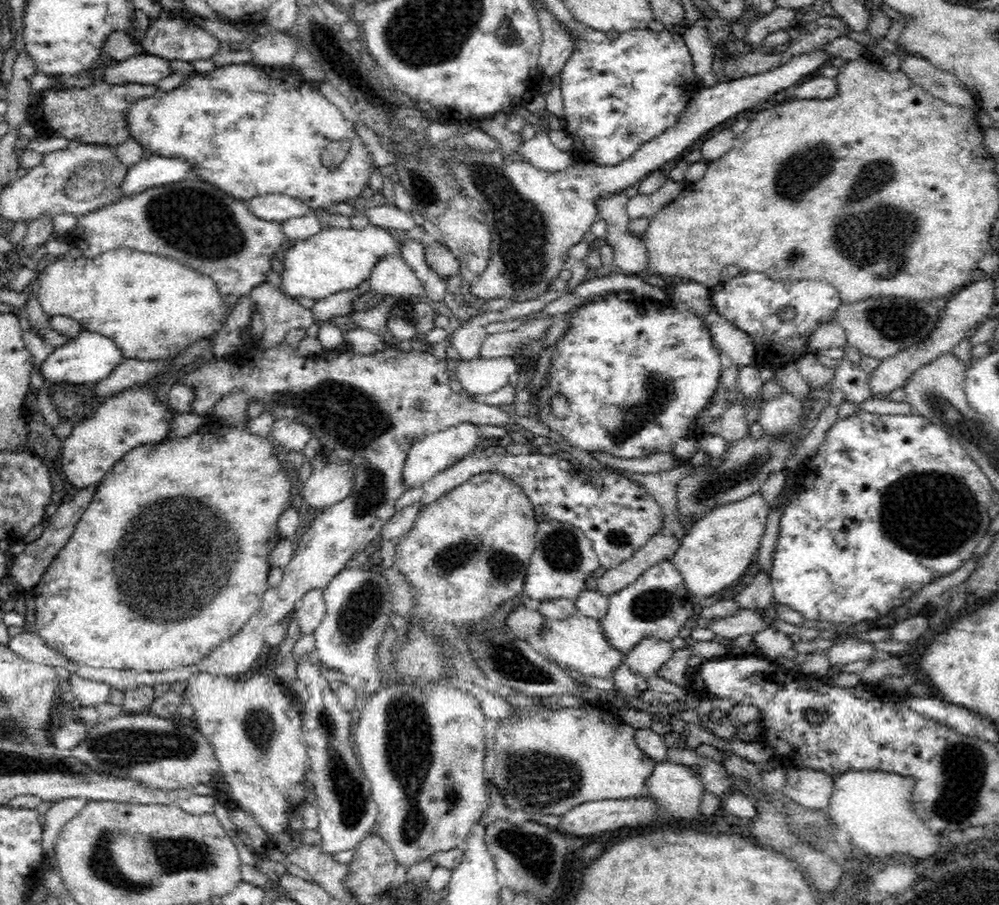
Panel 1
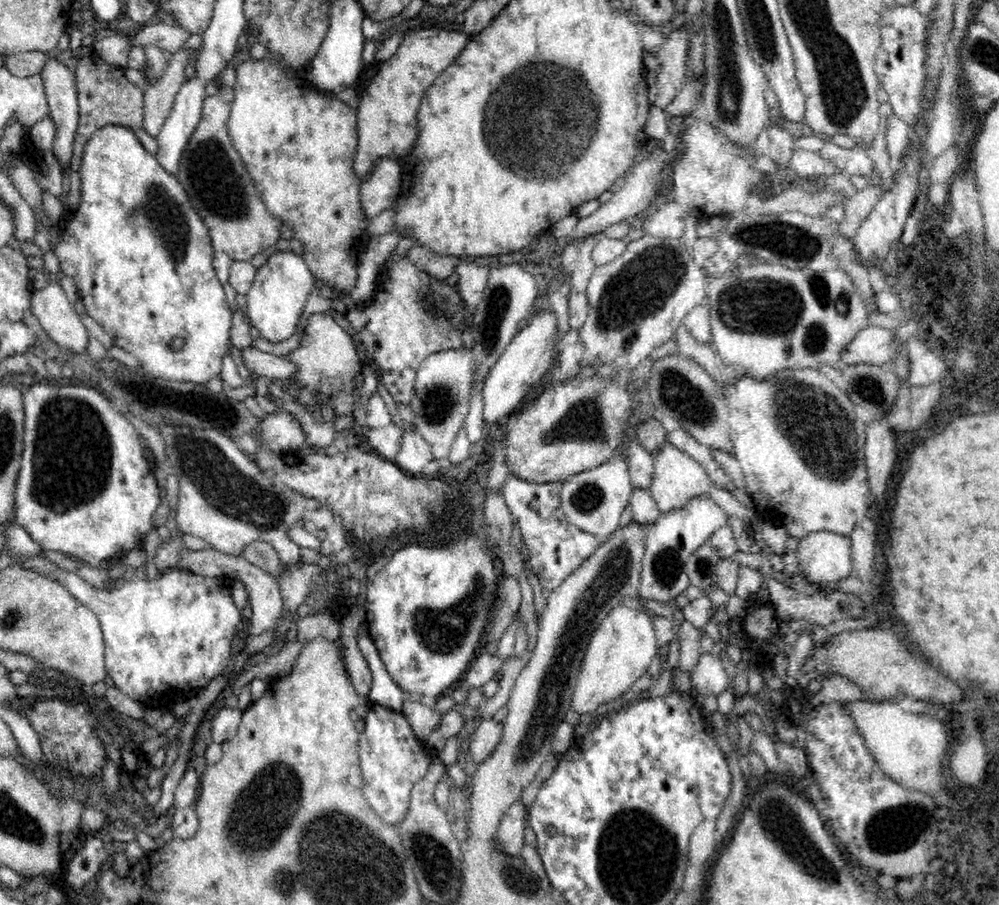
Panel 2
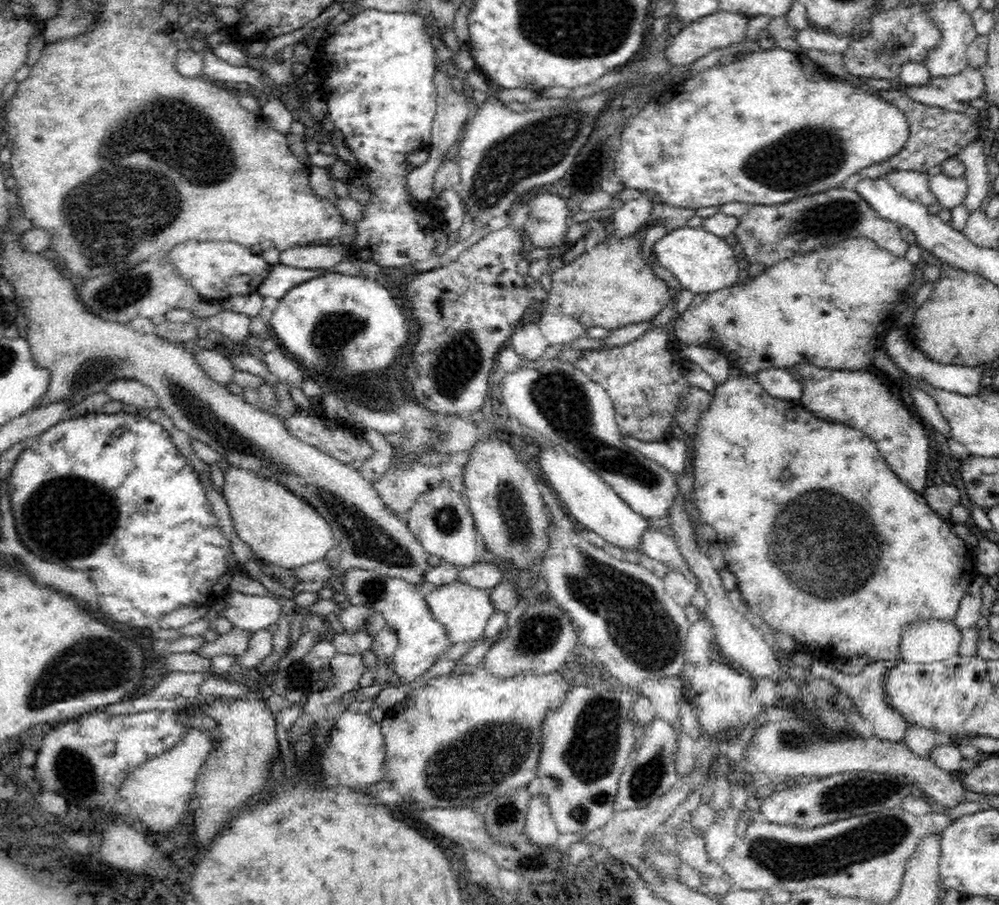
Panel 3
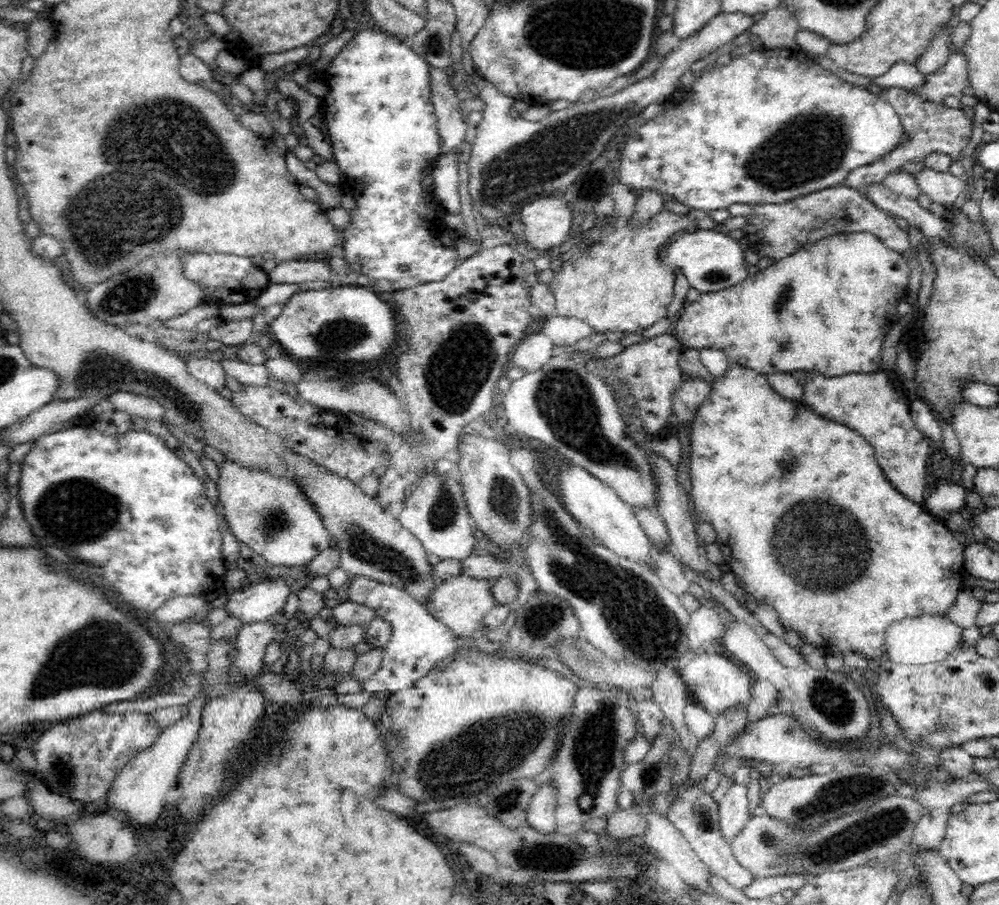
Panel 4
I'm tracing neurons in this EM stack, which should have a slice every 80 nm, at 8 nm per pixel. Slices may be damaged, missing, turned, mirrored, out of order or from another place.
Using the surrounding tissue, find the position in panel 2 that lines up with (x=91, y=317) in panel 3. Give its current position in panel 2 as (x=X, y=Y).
(x=452, y=880)

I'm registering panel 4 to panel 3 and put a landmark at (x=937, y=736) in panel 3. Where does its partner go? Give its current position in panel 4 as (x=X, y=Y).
(x=937, y=733)

